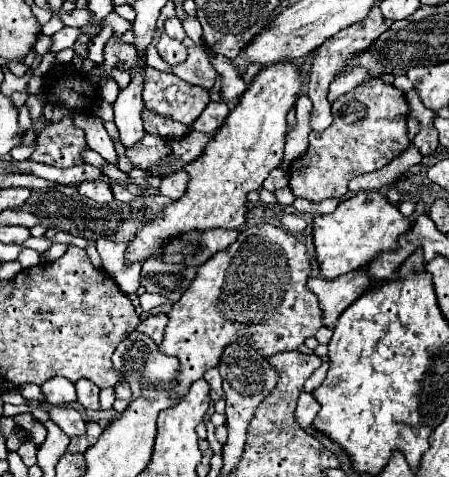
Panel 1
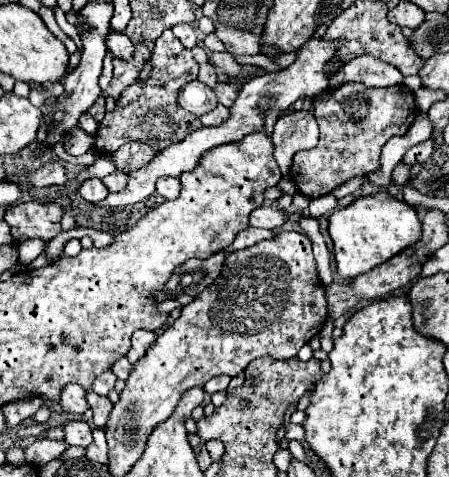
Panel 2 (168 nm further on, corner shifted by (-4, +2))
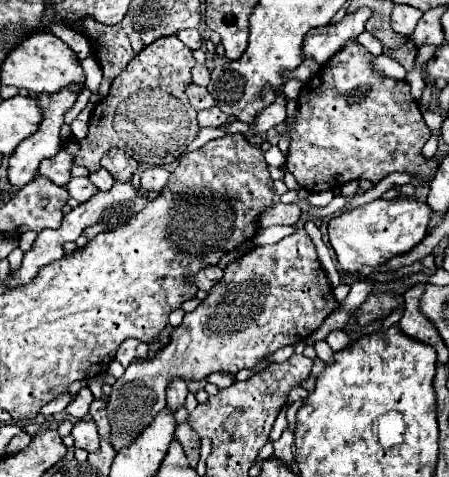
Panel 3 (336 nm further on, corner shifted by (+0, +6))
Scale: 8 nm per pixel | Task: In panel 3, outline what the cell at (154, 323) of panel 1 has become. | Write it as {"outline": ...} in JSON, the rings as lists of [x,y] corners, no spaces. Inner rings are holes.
{"outline":[[[124,340],[124,344],[120,344],[116,360],[126,368],[136,360],[144,360],[146,356],[150,356],[150,346],[142,344],[138,340]]]}

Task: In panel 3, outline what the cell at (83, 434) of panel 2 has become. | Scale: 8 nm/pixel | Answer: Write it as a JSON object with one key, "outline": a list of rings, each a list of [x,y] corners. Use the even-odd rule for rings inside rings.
{"outline":[[[80,420],[74,424],[72,430],[74,436],[74,446],[84,448],[86,452],[98,452],[100,448],[100,436],[96,430],[96,424],[92,420]]]}

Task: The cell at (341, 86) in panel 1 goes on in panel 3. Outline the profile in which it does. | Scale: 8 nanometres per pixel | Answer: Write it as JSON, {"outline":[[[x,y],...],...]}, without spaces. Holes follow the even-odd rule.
{"outline":[[[376,56],[374,58],[374,68],[378,72],[382,72],[384,76],[394,78],[394,80],[404,80],[406,78],[406,70],[402,68],[402,64],[398,64],[396,60],[392,60],[388,56]]]}

